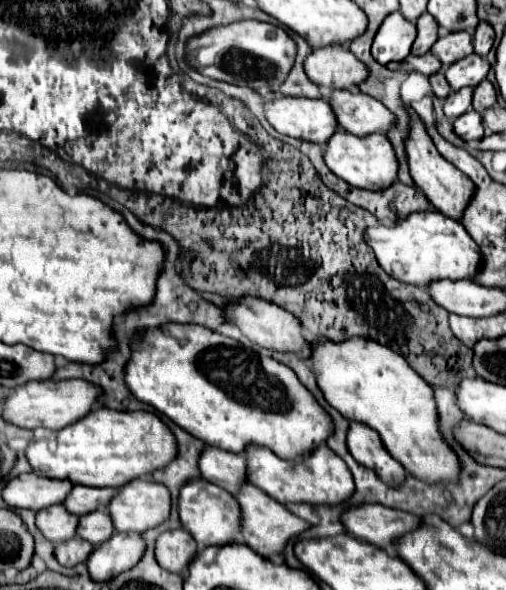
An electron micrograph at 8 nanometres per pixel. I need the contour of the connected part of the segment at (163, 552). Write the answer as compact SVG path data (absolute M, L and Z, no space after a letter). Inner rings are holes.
M166 530L156 538L156 562L172 572L182 572L196 554L196 540L184 530Z

